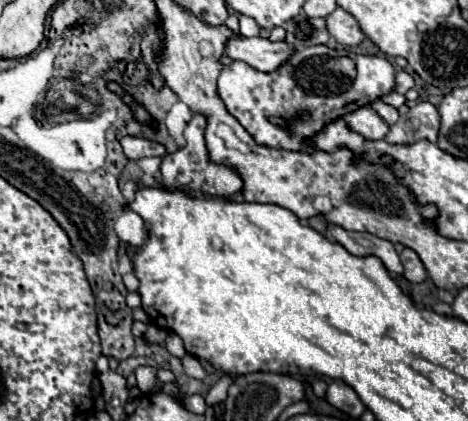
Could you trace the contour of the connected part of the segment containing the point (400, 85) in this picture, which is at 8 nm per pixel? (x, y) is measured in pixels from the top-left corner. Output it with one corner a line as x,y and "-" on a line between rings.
398,70
398,72
396,72
394,92
398,92
398,94
406,94
410,88
414,88
414,80
412,80
412,76
410,76
408,72
404,72
404,70

